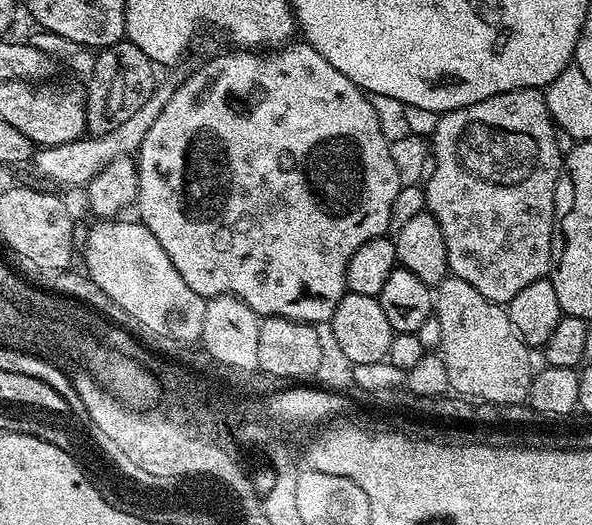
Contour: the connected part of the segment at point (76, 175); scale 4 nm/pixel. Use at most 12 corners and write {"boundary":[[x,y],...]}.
{"boundary":[[157,83],[105,136],[41,147],[30,168],[57,189],[83,189],[102,166],[135,153],[170,102]]}

